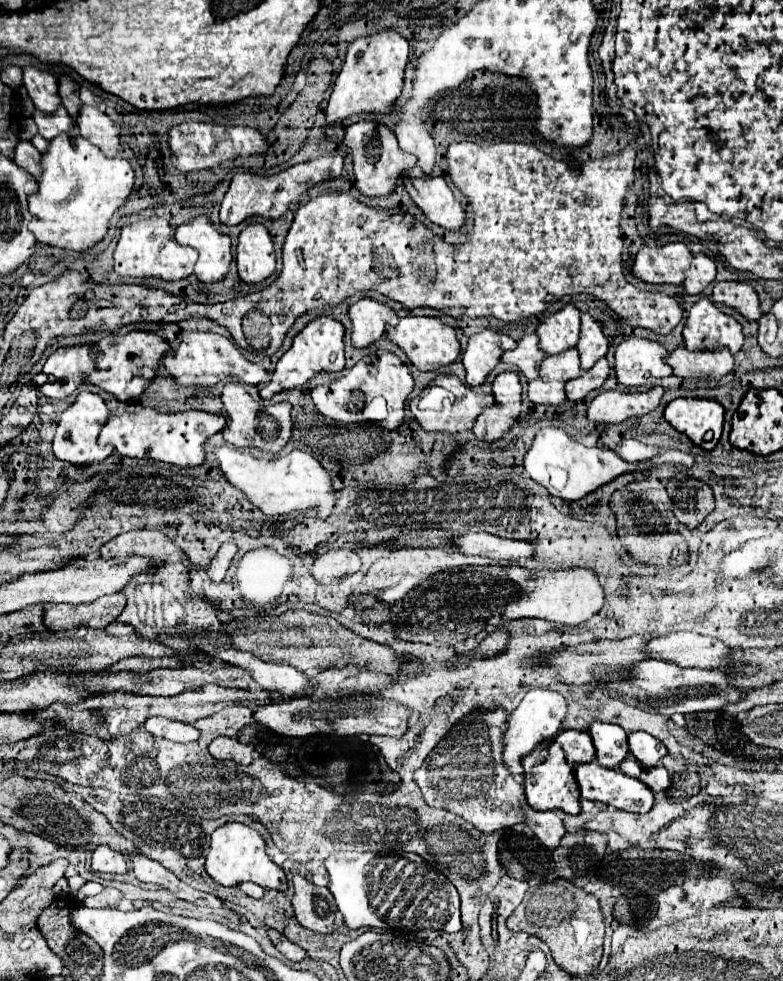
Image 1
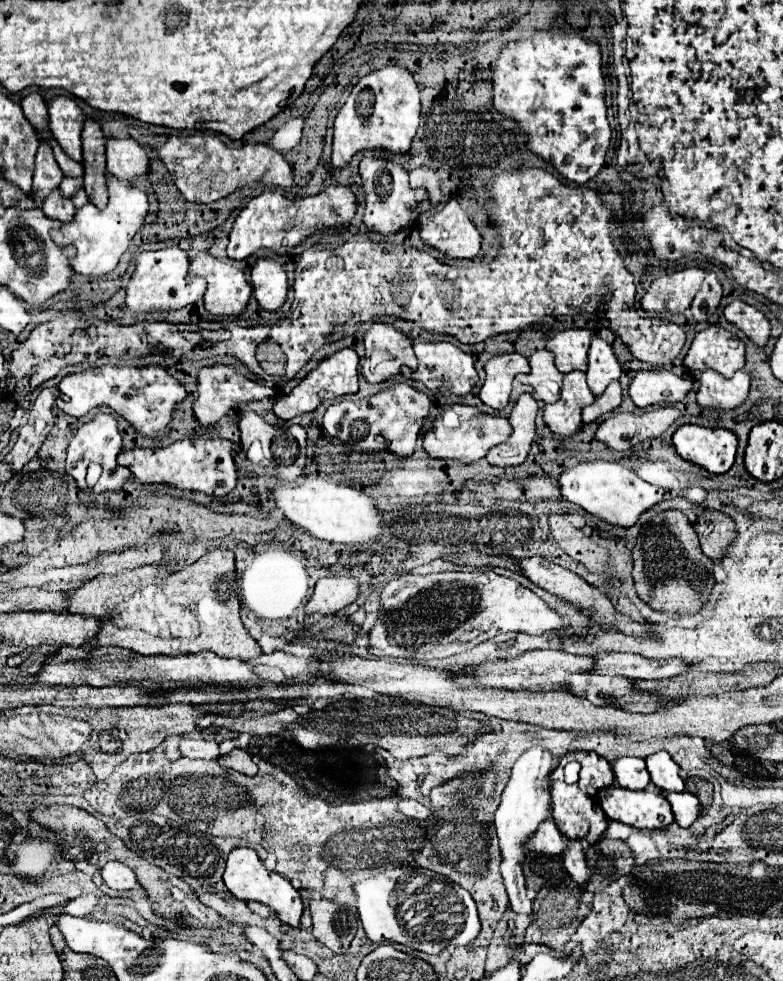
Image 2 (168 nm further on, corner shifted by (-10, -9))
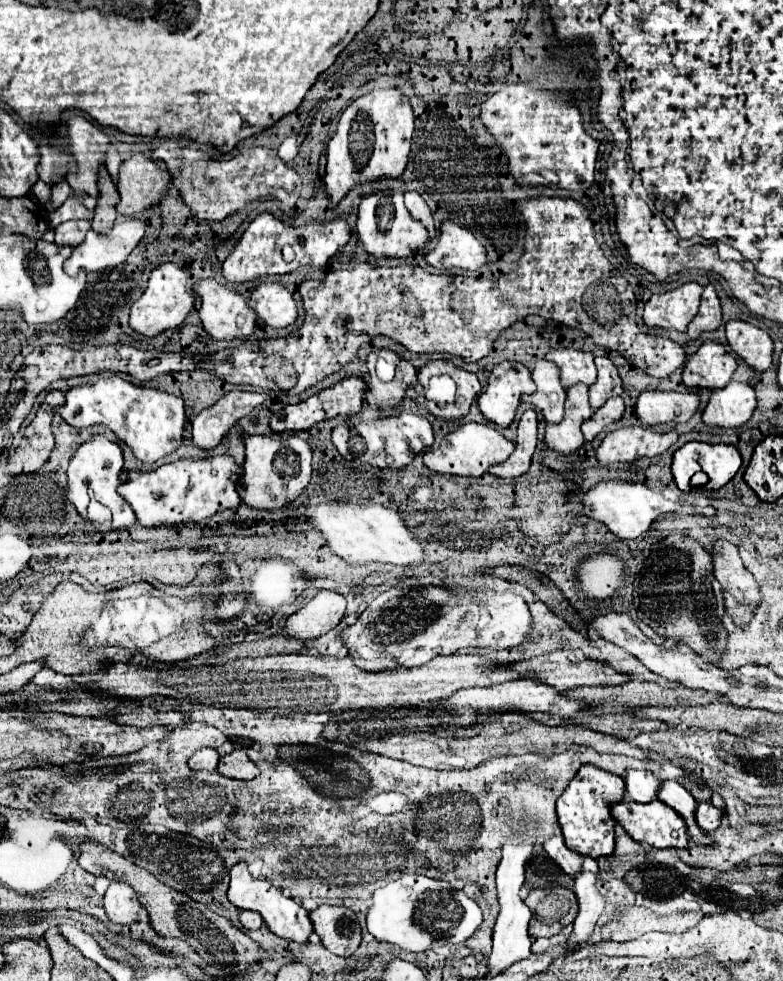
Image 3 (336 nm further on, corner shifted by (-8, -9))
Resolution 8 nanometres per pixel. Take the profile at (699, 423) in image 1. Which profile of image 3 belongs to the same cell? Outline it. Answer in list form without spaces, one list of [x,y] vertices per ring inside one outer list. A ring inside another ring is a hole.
[[[688,442],[674,452],[672,476],[682,492],[690,492],[690,478],[702,470],[710,476],[706,490],[720,490],[740,470],[742,458],[736,446]]]

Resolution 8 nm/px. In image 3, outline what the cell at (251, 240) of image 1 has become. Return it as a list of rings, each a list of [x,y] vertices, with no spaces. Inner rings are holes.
[[[258,284],[250,296],[250,308],[270,328],[282,330],[298,318],[296,302],[288,290],[280,284]]]

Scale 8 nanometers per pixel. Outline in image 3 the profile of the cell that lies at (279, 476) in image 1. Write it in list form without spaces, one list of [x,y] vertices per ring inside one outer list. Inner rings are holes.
[[[328,502],[328,504],[320,504],[314,508],[314,528],[318,528],[324,538],[328,540],[328,546],[350,564],[367,564],[371,562],[382,562],[382,564],[396,564],[402,568],[414,568],[426,562],[426,554],[424,554],[424,546],[420,544],[420,540],[416,536],[412,536],[412,532],[408,530],[408,526],[404,524],[404,520],[400,518],[398,512],[384,508],[380,504],[336,504],[336,502]]]

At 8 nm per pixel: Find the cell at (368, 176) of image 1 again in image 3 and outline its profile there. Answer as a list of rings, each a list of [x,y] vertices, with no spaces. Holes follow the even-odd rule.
[[[372,194],[366,196],[358,210],[358,238],[364,250],[376,258],[408,258],[412,254],[418,254],[428,244],[428,232],[426,228],[412,220],[410,212],[404,206],[402,194]]]

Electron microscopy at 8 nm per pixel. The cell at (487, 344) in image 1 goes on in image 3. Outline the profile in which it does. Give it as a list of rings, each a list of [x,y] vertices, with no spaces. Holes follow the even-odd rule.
[[[502,362],[492,370],[488,386],[478,396],[478,406],[488,422],[508,428],[514,422],[520,396],[532,392],[536,392],[536,384],[530,370],[520,362]]]

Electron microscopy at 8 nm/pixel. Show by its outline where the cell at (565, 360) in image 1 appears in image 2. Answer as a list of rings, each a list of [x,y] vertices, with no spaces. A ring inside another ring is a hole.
[[[572,370],[564,374],[560,400],[544,406],[544,422],[556,434],[570,436],[580,430],[582,418],[580,410],[592,404],[594,394],[586,384],[586,374],[582,370]]]

